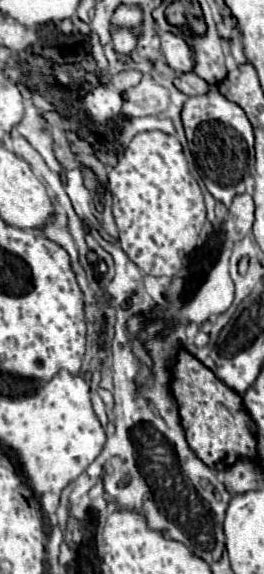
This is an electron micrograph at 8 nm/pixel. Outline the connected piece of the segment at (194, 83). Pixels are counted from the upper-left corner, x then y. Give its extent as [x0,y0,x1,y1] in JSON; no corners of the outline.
[172,72,210,96]

